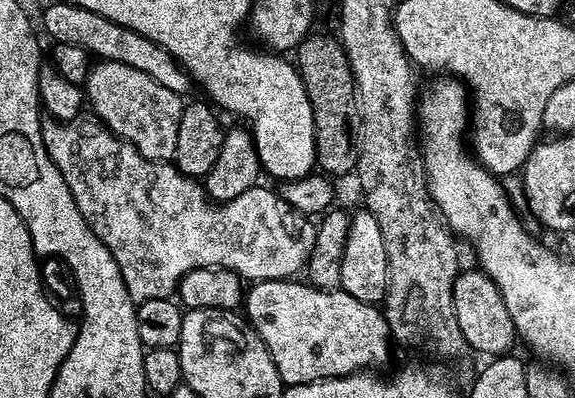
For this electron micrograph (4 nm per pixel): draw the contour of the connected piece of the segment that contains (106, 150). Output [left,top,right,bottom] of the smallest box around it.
[41,116,316,302]

